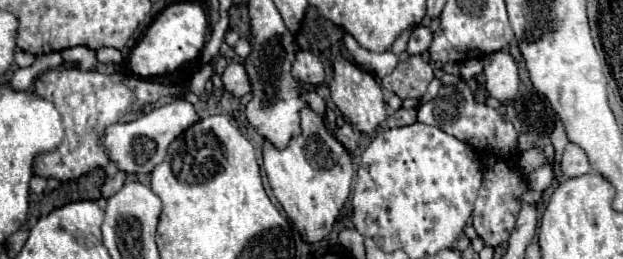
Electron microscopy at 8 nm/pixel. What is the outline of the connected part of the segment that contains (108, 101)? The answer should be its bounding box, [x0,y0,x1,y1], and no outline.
[34,68,178,180]

